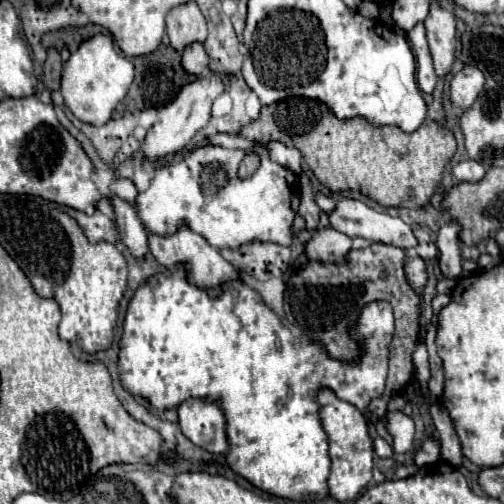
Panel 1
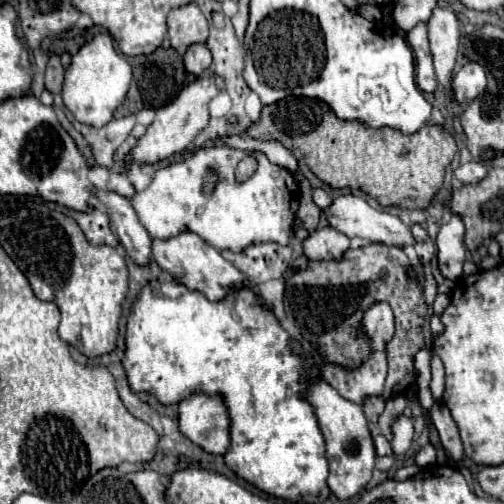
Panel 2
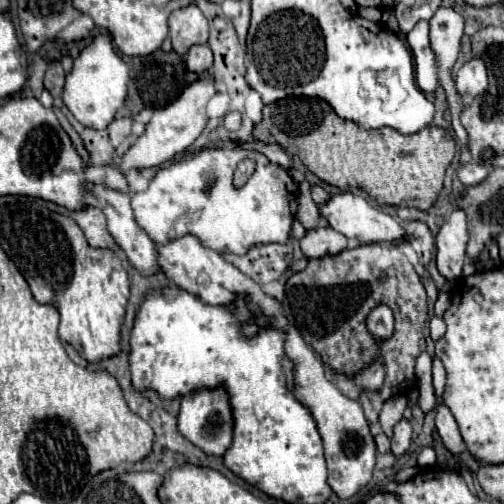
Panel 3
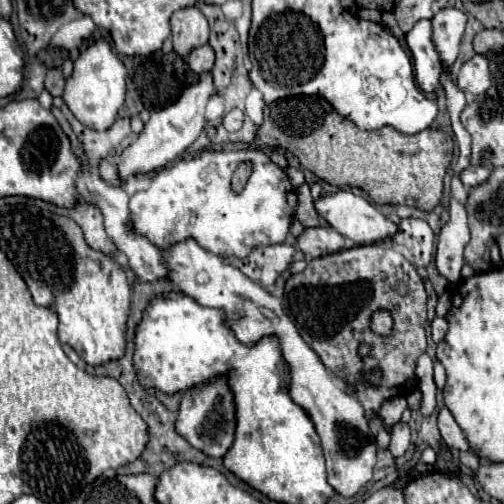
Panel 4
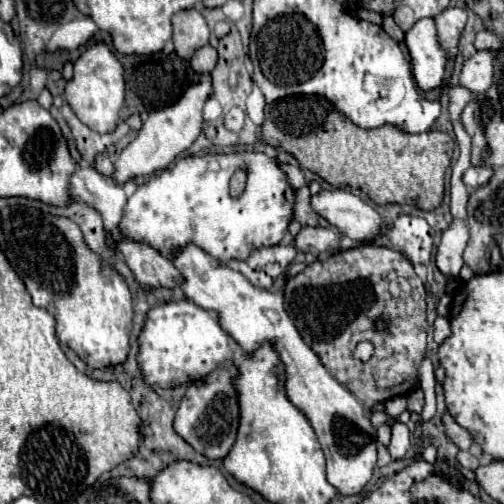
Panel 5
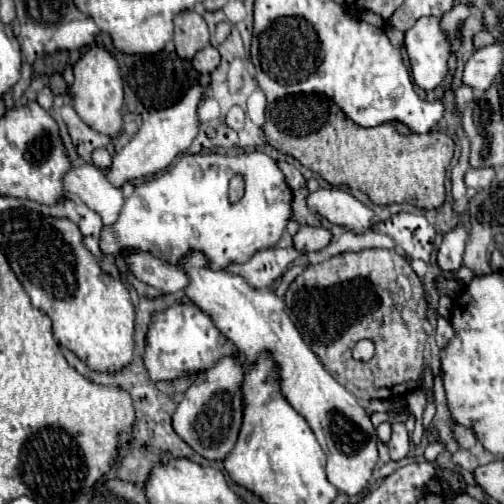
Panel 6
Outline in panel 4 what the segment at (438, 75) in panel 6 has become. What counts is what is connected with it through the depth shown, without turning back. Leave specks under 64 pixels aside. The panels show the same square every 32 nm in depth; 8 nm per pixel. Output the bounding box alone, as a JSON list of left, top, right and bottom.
[406,20,442,92]

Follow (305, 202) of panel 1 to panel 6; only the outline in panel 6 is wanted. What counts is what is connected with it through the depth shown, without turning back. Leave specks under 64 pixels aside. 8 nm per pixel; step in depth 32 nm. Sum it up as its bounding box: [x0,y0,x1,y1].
[292,188,320,226]

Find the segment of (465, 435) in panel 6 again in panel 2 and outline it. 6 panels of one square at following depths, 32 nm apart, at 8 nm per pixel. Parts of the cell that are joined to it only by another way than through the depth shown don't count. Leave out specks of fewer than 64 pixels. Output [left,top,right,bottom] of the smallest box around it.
[430,402,464,464]

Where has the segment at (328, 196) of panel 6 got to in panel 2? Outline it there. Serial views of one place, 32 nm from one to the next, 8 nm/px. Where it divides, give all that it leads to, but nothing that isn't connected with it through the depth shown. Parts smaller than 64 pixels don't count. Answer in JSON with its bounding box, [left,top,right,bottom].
[322,194,412,246]

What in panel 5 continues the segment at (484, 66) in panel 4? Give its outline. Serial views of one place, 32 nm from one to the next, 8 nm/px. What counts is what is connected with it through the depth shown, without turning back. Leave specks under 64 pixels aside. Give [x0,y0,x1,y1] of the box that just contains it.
[460,50,498,94]

